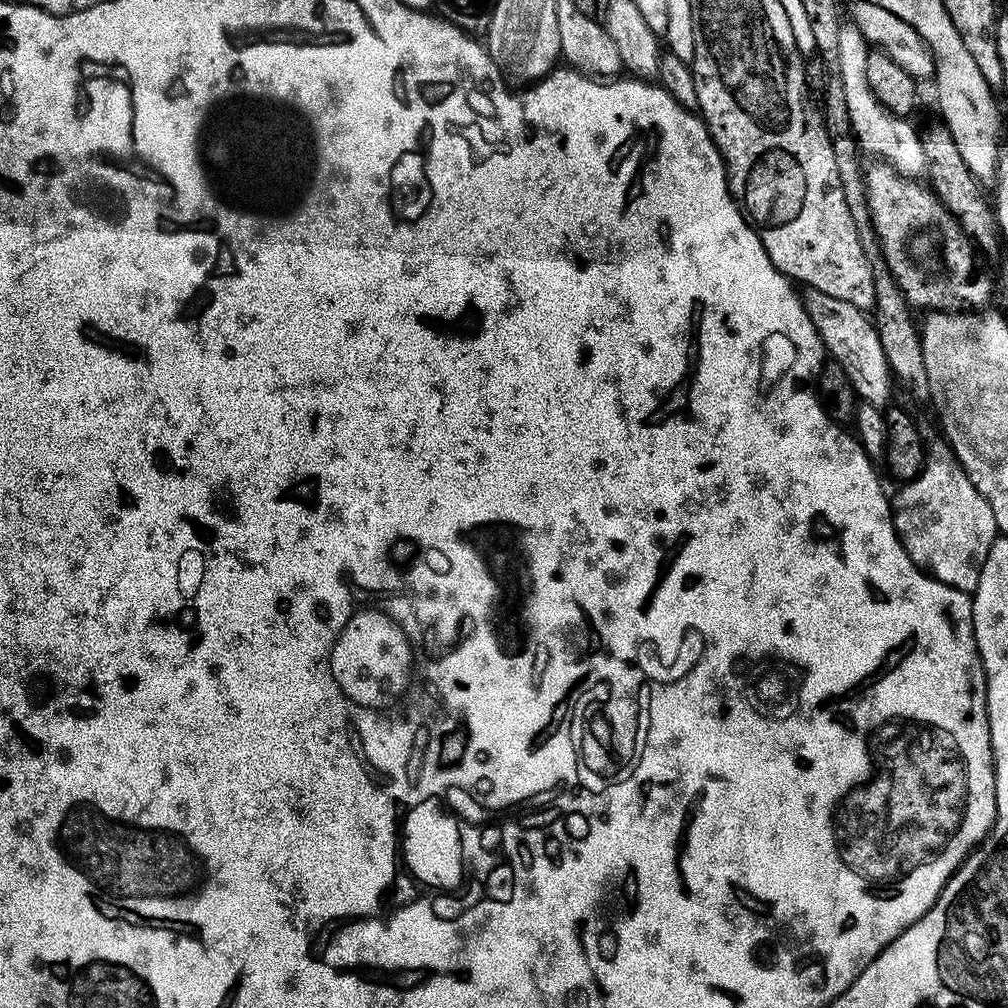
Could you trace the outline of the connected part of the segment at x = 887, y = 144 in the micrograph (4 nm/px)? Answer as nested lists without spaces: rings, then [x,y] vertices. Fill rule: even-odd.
[[[844,22],[840,25],[840,33],[838,34],[838,70],[842,78],[842,90],[846,93],[846,110],[848,111],[848,122],[851,133],[855,141],[865,148],[868,152],[873,152],[873,157],[879,158],[883,163],[888,164],[894,171],[902,176],[909,178],[920,178],[925,175],[928,163],[926,162],[926,154],[922,154],[922,144],[920,142],[920,134],[917,125],[912,125],[911,119],[895,116],[890,110],[886,110],[886,106],[882,106],[882,102],[878,102],[878,98],[874,98],[874,90],[870,90],[870,82],[866,78],[866,58],[870,51],[870,45],[864,39],[863,34],[856,28],[855,23]]]

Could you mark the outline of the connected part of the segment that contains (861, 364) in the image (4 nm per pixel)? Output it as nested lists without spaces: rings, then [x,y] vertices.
[[[804,288],[802,299],[806,314],[810,314],[810,322],[814,322],[822,338],[825,353],[835,363],[840,364],[842,370],[846,370],[846,378],[850,378],[857,397],[865,404],[883,409],[892,396],[894,377],[886,362],[880,335],[876,333],[876,325],[870,319],[869,313],[858,310],[858,306],[850,306],[850,302],[842,302],[839,298],[822,294],[822,290],[813,288]]]

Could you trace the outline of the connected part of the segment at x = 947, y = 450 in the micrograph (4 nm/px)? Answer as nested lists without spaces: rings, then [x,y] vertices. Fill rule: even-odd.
[[[943,439],[929,443],[924,457],[924,469],[907,482],[901,483],[900,488],[891,497],[892,525],[896,527],[898,538],[910,554],[910,558],[929,576],[934,577],[951,588],[963,592],[975,593],[978,578],[982,574],[982,566],[986,562],[986,554],[990,554],[990,546],[998,535],[994,510],[990,510],[990,502],[982,498],[982,494],[970,482],[966,470],[958,461],[952,448]]]

